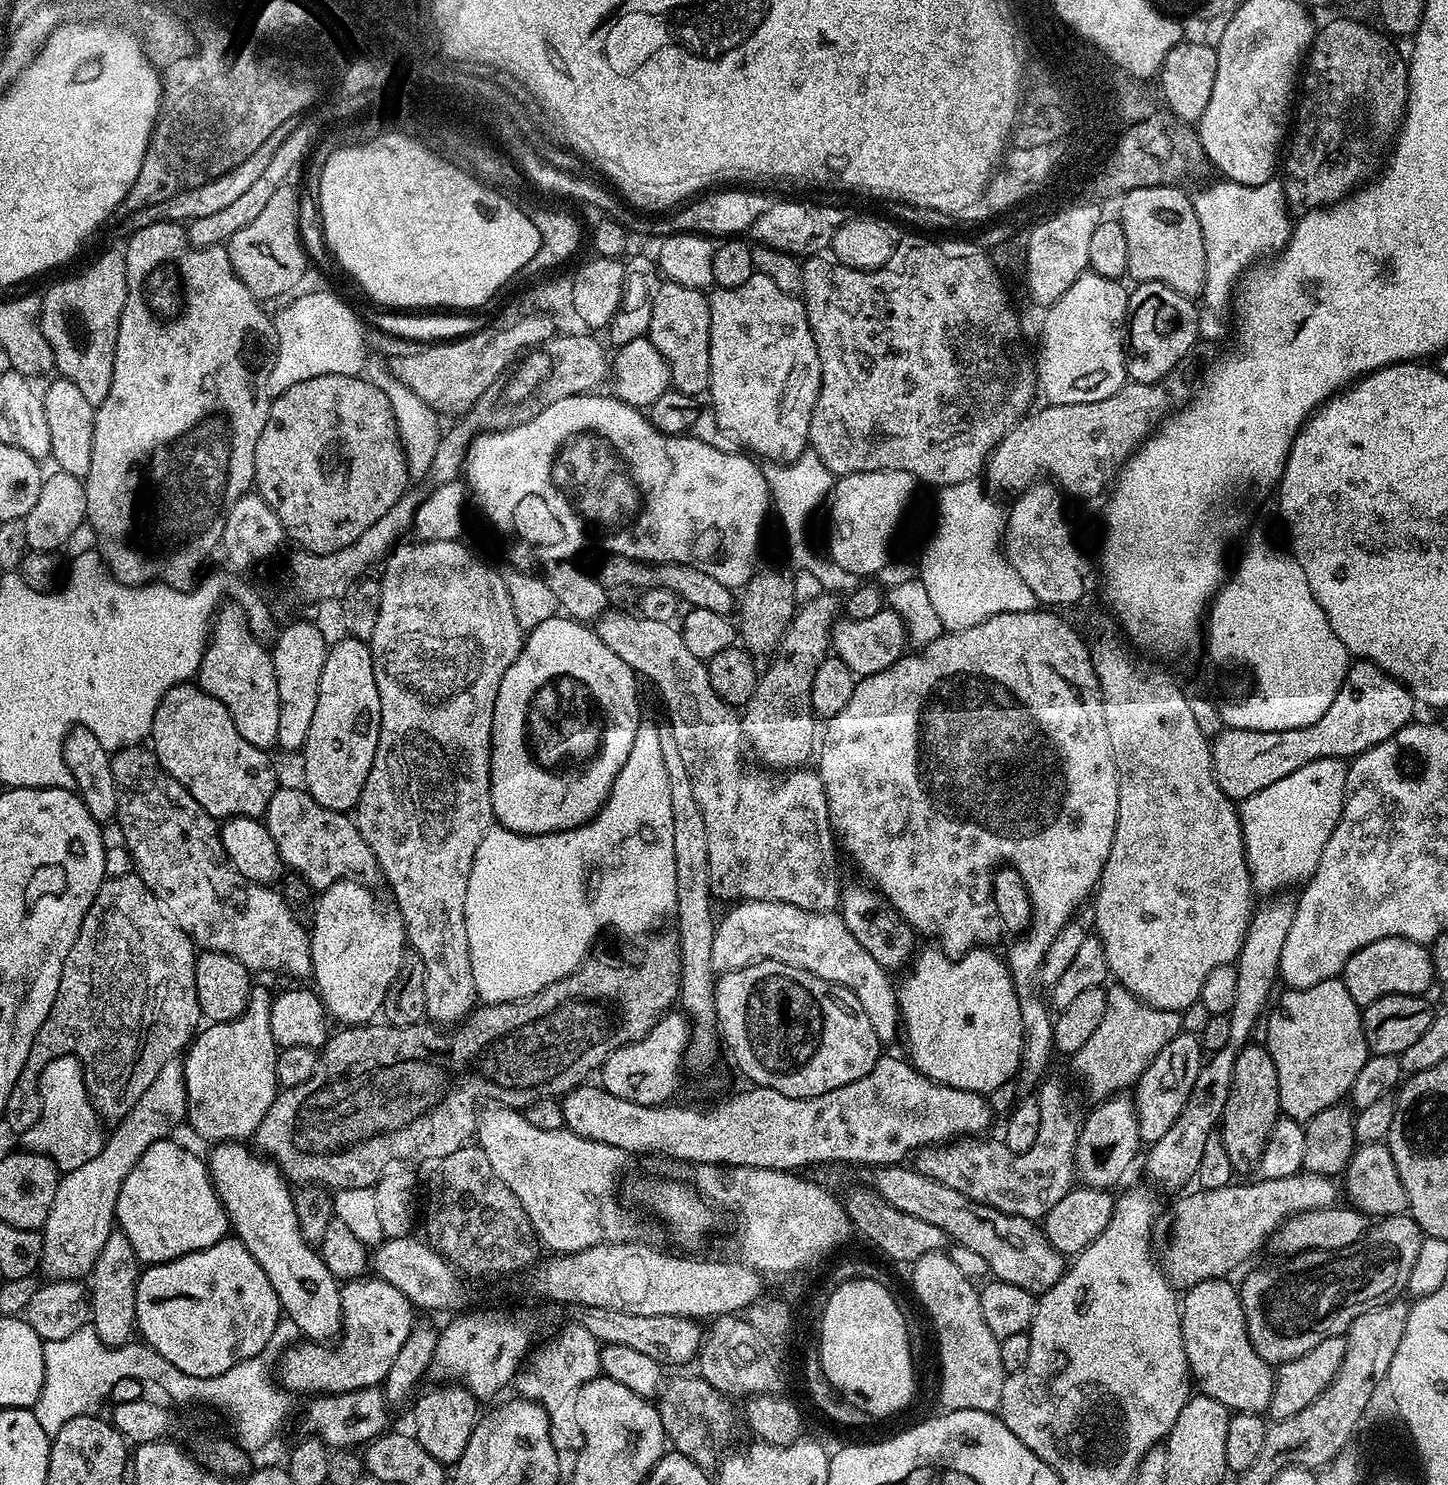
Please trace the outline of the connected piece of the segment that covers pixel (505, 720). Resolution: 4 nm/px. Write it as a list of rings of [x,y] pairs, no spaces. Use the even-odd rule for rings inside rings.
[[[557,614],[542,622],[527,633],[525,642],[520,648],[518,658],[506,670],[502,682],[498,686],[498,698],[494,702],[494,722],[492,723],[492,757],[490,758],[490,802],[495,823],[512,832],[520,832],[524,836],[546,836],[549,832],[565,832],[571,828],[580,828],[588,823],[604,806],[610,790],[614,786],[616,776],[622,770],[626,758],[630,758],[630,746],[634,746],[634,738],[638,734],[638,726],[642,722],[640,716],[640,700],[636,697],[638,677],[602,638],[587,623]]]

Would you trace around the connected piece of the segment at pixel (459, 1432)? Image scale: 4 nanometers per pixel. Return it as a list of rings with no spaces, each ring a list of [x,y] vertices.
[[[455,1382],[443,1386],[432,1386],[429,1392],[421,1391],[415,1397],[416,1409],[412,1412],[412,1428],[417,1442],[439,1464],[454,1466],[462,1458],[462,1450],[466,1450],[466,1442],[470,1442],[470,1434],[478,1419],[478,1401],[466,1388]]]

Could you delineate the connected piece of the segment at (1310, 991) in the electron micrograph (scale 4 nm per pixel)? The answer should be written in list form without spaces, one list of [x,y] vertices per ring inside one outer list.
[[[1333,978],[1309,988],[1284,990],[1276,1009],[1270,1012],[1266,1047],[1278,1070],[1280,1111],[1292,1120],[1306,1122],[1318,1110],[1341,1103],[1368,1060],[1362,1008],[1350,998],[1343,979]]]

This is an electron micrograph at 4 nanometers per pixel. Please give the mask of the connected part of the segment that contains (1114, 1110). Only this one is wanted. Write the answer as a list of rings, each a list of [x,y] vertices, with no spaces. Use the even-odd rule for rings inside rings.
[[[1117,1094],[1099,1101],[1095,1107],[1085,1118],[1084,1125],[1079,1125],[1076,1134],[1074,1172],[1081,1185],[1111,1189],[1135,1162],[1136,1151],[1142,1148],[1136,1105],[1131,1095]]]

